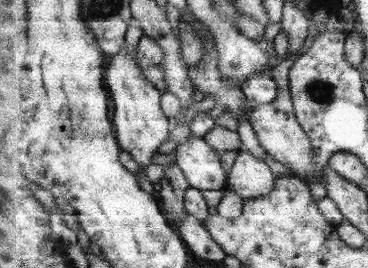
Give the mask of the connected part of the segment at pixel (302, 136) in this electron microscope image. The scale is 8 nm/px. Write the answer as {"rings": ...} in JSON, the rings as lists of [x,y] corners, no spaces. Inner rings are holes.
{"rings":[[[291,58],[284,60],[282,63],[273,68],[272,74],[274,80],[278,82],[278,99],[271,104],[259,105],[258,107],[252,110],[251,123],[254,126],[255,132],[260,140],[261,146],[271,154],[275,159],[283,163],[285,166],[289,167],[294,173],[294,176],[303,179],[309,185],[312,181],[320,181],[323,186],[327,185],[327,172],[328,169],[323,169],[320,171],[316,164],[316,150],[315,144],[312,142],[311,135],[308,134],[308,131],[303,127],[303,124],[299,122],[299,116],[295,108],[295,103],[293,102],[293,94],[290,87],[290,74],[293,66],[296,64],[297,59],[292,60]]]}

